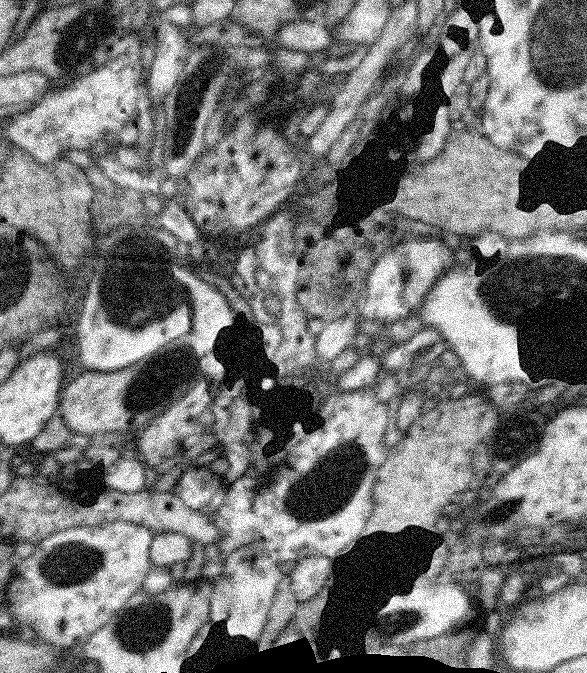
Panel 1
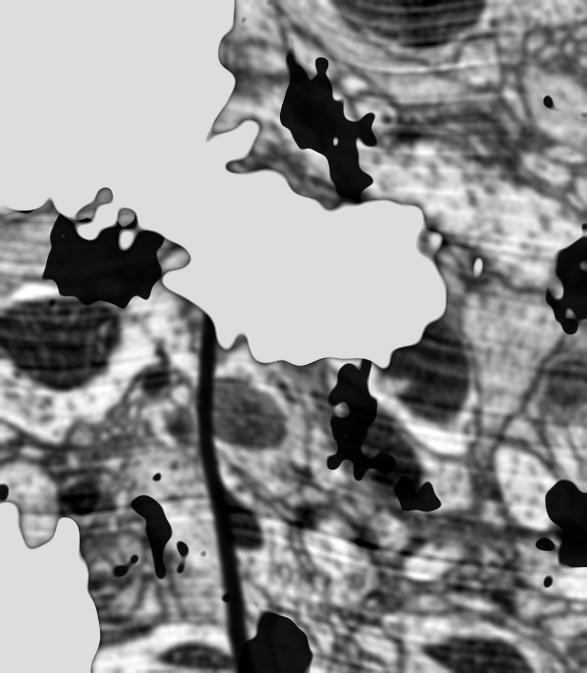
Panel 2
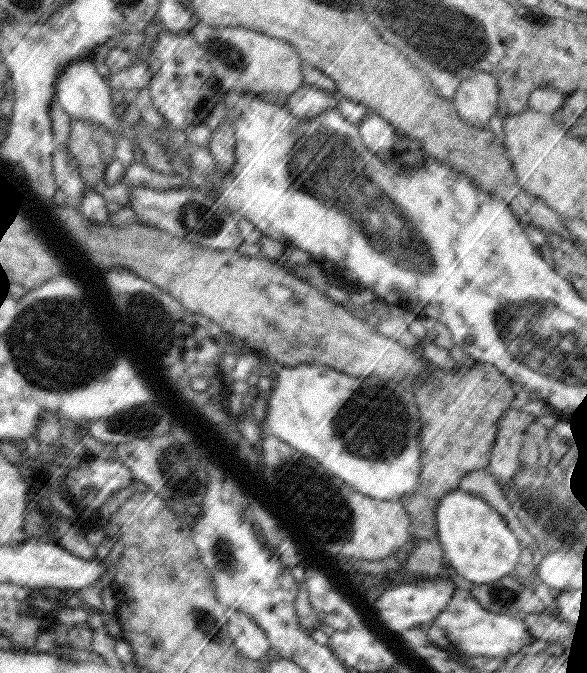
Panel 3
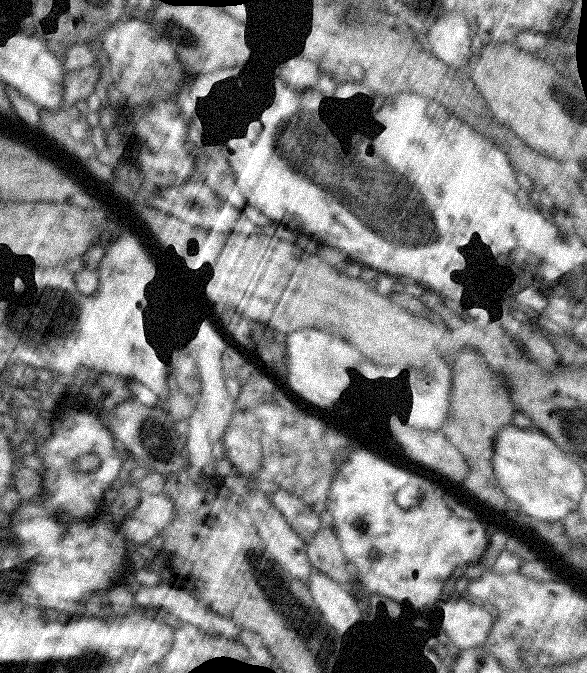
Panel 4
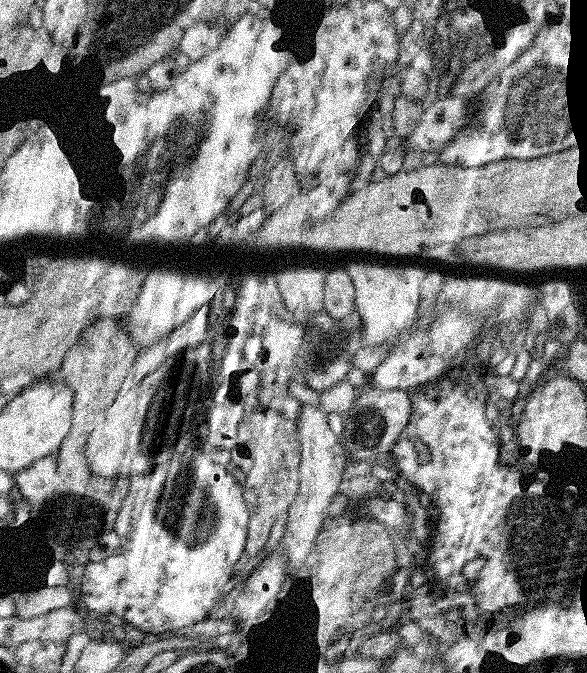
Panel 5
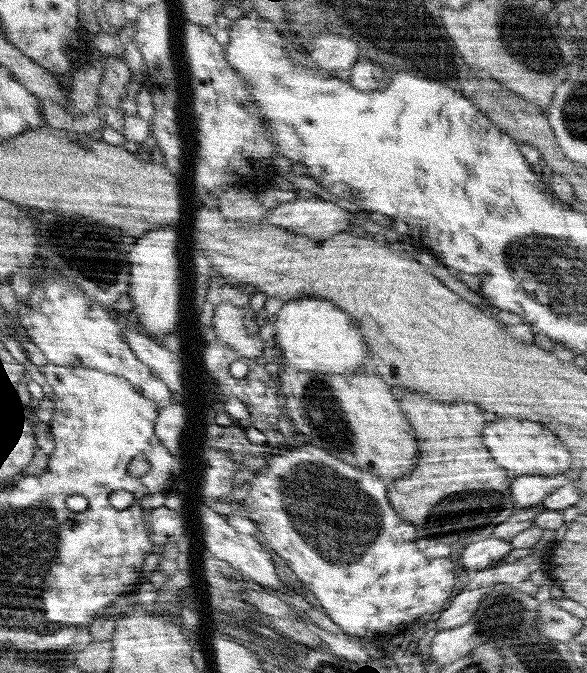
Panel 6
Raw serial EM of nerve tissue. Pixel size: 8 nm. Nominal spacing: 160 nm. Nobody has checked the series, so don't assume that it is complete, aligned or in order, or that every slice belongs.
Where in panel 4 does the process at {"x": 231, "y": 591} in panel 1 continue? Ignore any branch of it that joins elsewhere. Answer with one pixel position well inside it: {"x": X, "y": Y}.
{"x": 337, "y": 604}

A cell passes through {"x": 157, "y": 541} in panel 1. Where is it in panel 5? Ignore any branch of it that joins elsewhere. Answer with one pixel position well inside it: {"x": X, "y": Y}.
{"x": 99, "y": 657}

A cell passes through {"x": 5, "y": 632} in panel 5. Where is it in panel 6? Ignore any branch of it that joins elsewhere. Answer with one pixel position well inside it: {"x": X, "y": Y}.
{"x": 464, "y": 605}

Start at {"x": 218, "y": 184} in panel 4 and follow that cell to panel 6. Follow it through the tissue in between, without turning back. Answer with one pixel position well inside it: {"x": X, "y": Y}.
{"x": 240, "y": 203}

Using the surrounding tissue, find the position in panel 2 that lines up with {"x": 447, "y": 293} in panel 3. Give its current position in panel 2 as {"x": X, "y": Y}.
{"x": 468, "y": 227}

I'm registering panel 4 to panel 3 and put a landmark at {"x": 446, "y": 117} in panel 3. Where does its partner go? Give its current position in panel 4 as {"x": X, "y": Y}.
{"x": 427, "y": 78}

